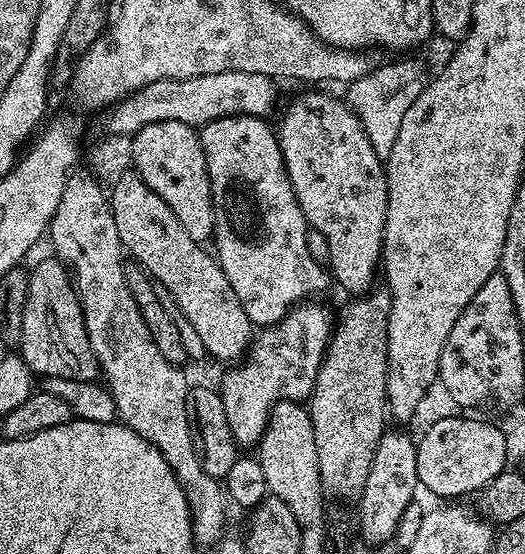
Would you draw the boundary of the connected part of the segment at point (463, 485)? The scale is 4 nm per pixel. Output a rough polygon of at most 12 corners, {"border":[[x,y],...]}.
{"border":[[440,418],[418,476],[440,500],[479,492],[506,469],[504,434]]}

